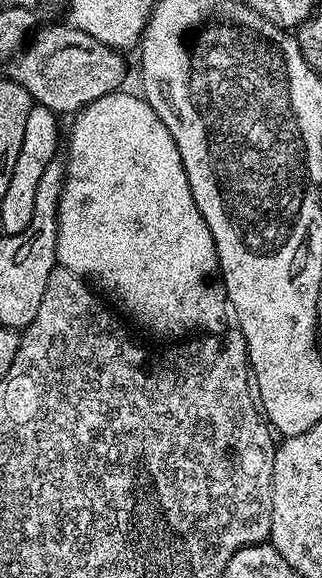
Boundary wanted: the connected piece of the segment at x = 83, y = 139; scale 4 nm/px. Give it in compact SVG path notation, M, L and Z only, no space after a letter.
M124 92L107 93L84 106L79 113L75 114L73 121L76 122L73 123L72 130L66 133L68 157L66 156L64 186L58 203L57 266L70 270L75 277L87 279L89 282L97 281L101 289L99 292L117 310L120 308L122 312L129 313L152 337L184 339L189 335L223 333L226 329L224 320L227 317L229 320L230 317L230 306L228 296L224 294L224 281L220 277L220 264L214 247L214 235L210 235L210 227L206 227L206 219L202 219L202 211L198 211L198 203L194 203L194 195L190 191L190 183L186 179L186 171L182 167L182 155L178 155L178 147L174 143L170 131L166 131L162 119L158 119L154 107L150 107L150 103L144 100L143 96L136 94L135 97L132 93Z

